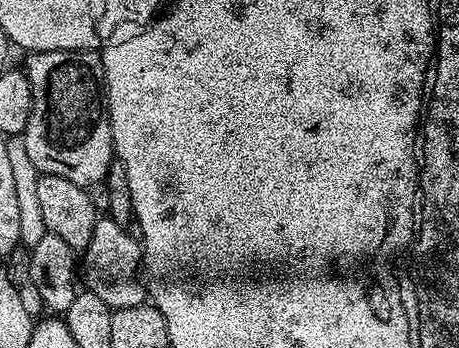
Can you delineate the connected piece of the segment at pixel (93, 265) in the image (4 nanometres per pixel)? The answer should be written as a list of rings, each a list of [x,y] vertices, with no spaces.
[[[109,217],[96,218],[93,237],[81,255],[82,270],[83,267],[87,270],[86,290],[97,293],[105,305],[116,311],[141,305],[149,295],[144,275],[143,249],[140,240],[129,232]]]

